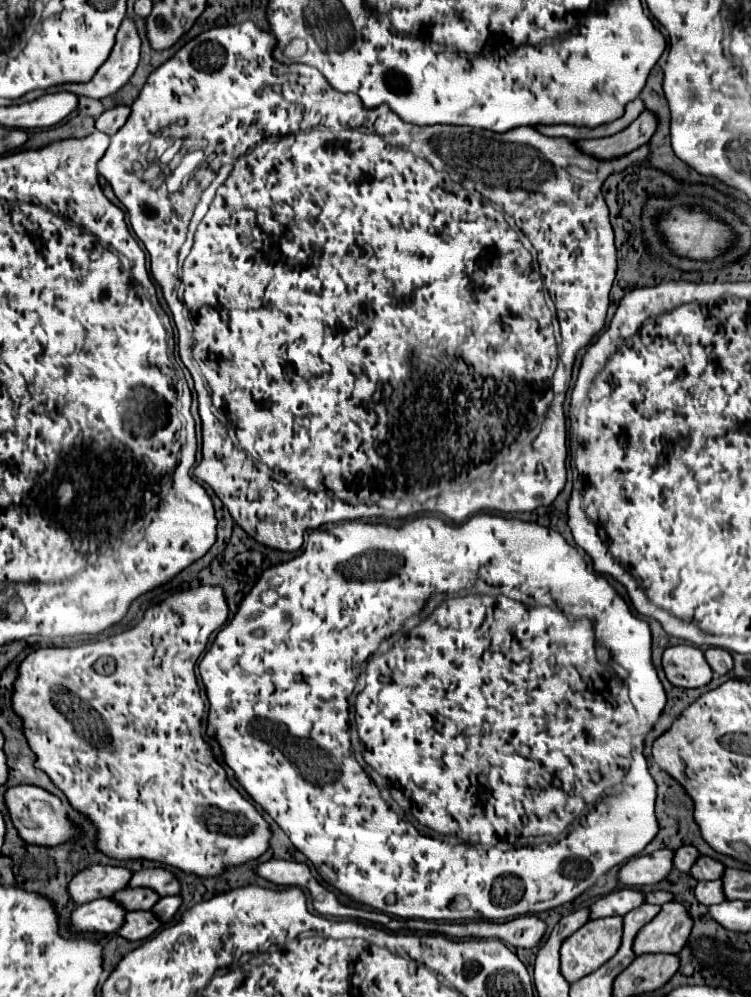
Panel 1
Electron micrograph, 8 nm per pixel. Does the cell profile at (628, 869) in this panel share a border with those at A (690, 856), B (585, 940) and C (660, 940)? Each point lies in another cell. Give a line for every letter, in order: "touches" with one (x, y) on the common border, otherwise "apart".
A: touches (673, 859)
B: apart
C: apart

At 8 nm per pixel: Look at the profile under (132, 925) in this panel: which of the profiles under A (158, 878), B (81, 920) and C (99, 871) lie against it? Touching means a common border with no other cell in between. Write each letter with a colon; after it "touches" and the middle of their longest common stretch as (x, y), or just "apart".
A: apart
B: touches (123, 922)
C: apart

